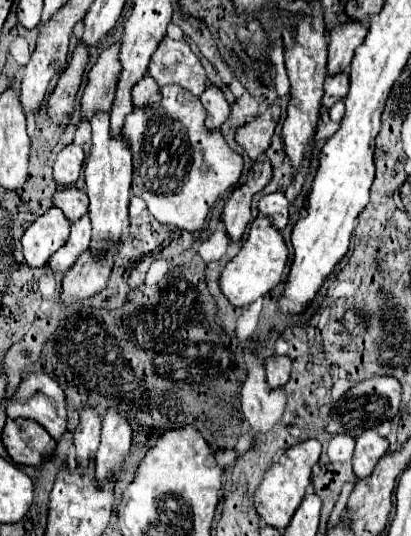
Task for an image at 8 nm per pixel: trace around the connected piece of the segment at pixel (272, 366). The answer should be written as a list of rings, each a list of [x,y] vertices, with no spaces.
[[[270,356],[266,358],[266,382],[270,388],[280,388],[290,378],[290,358],[288,356]]]

